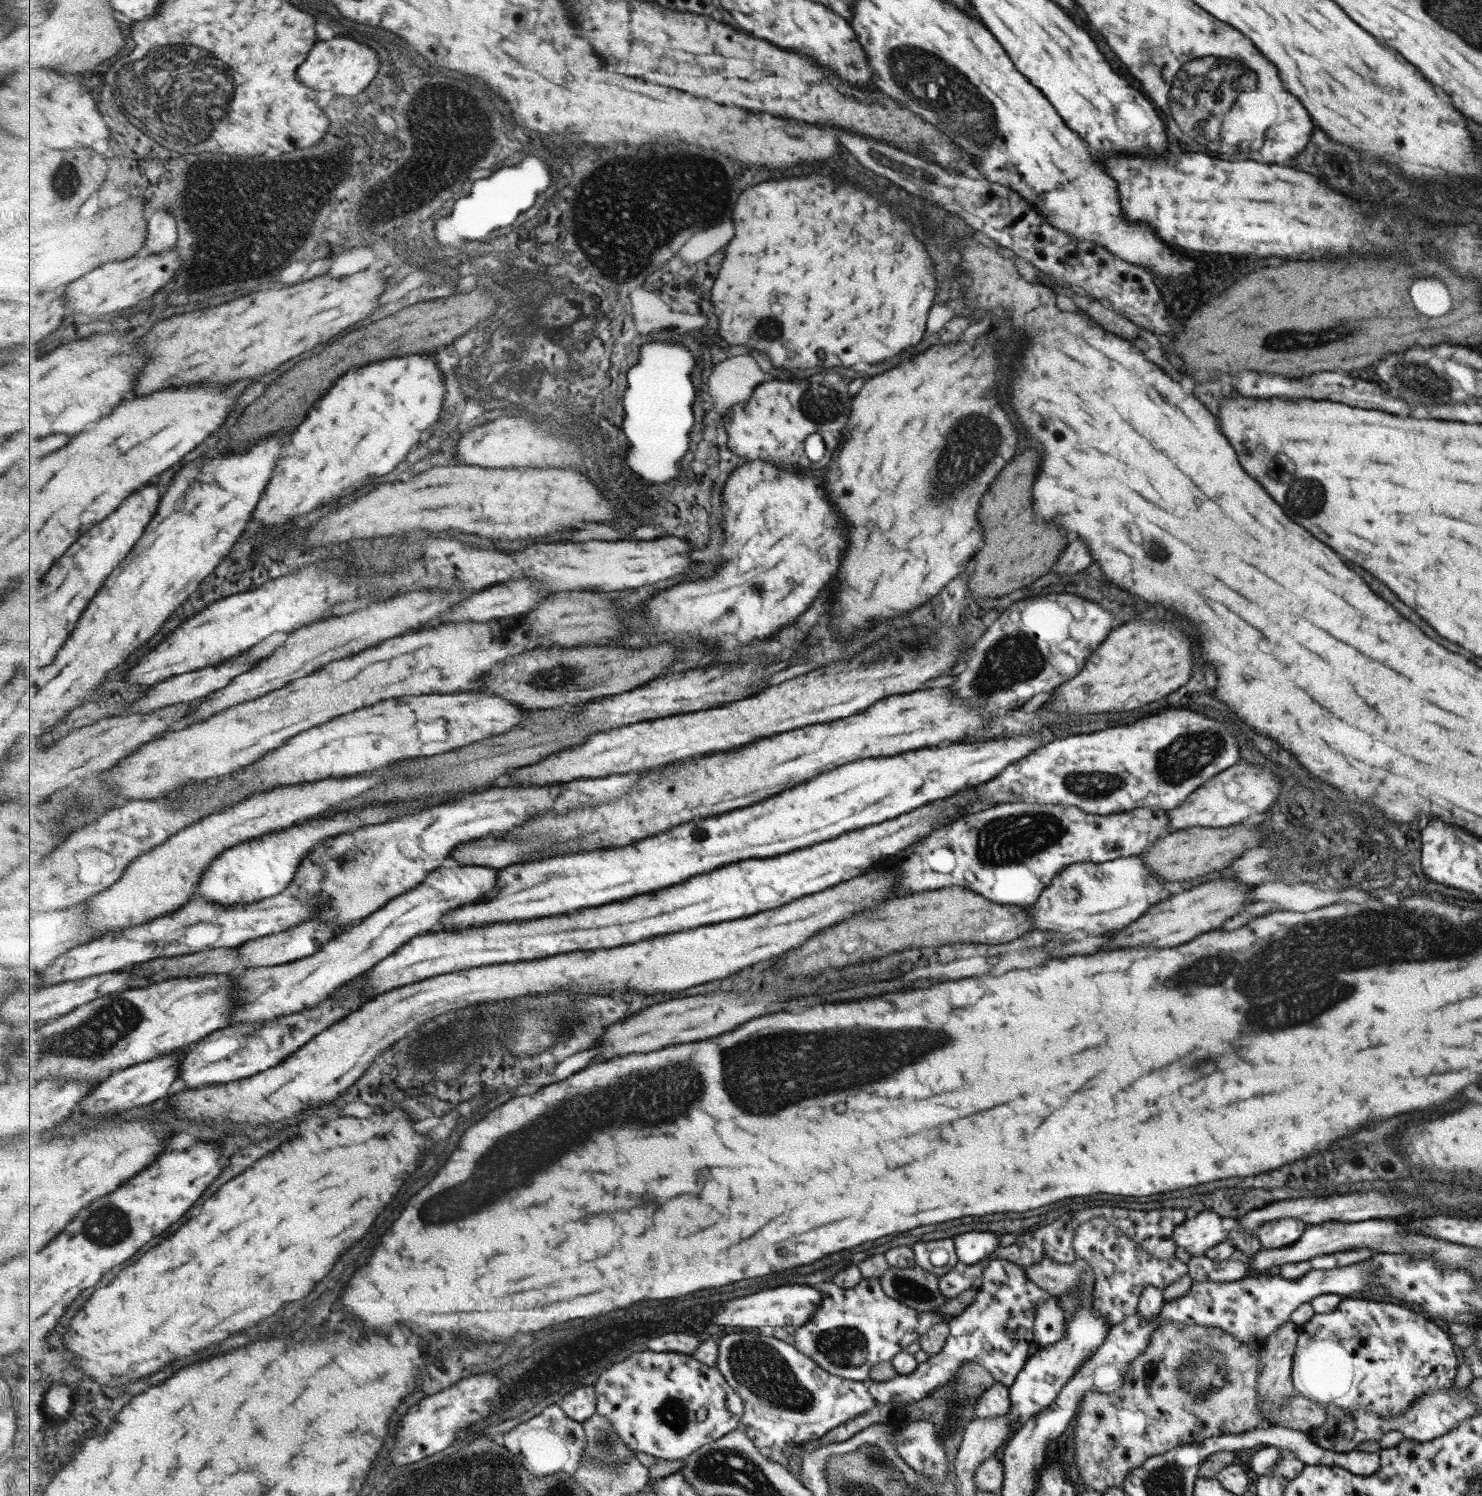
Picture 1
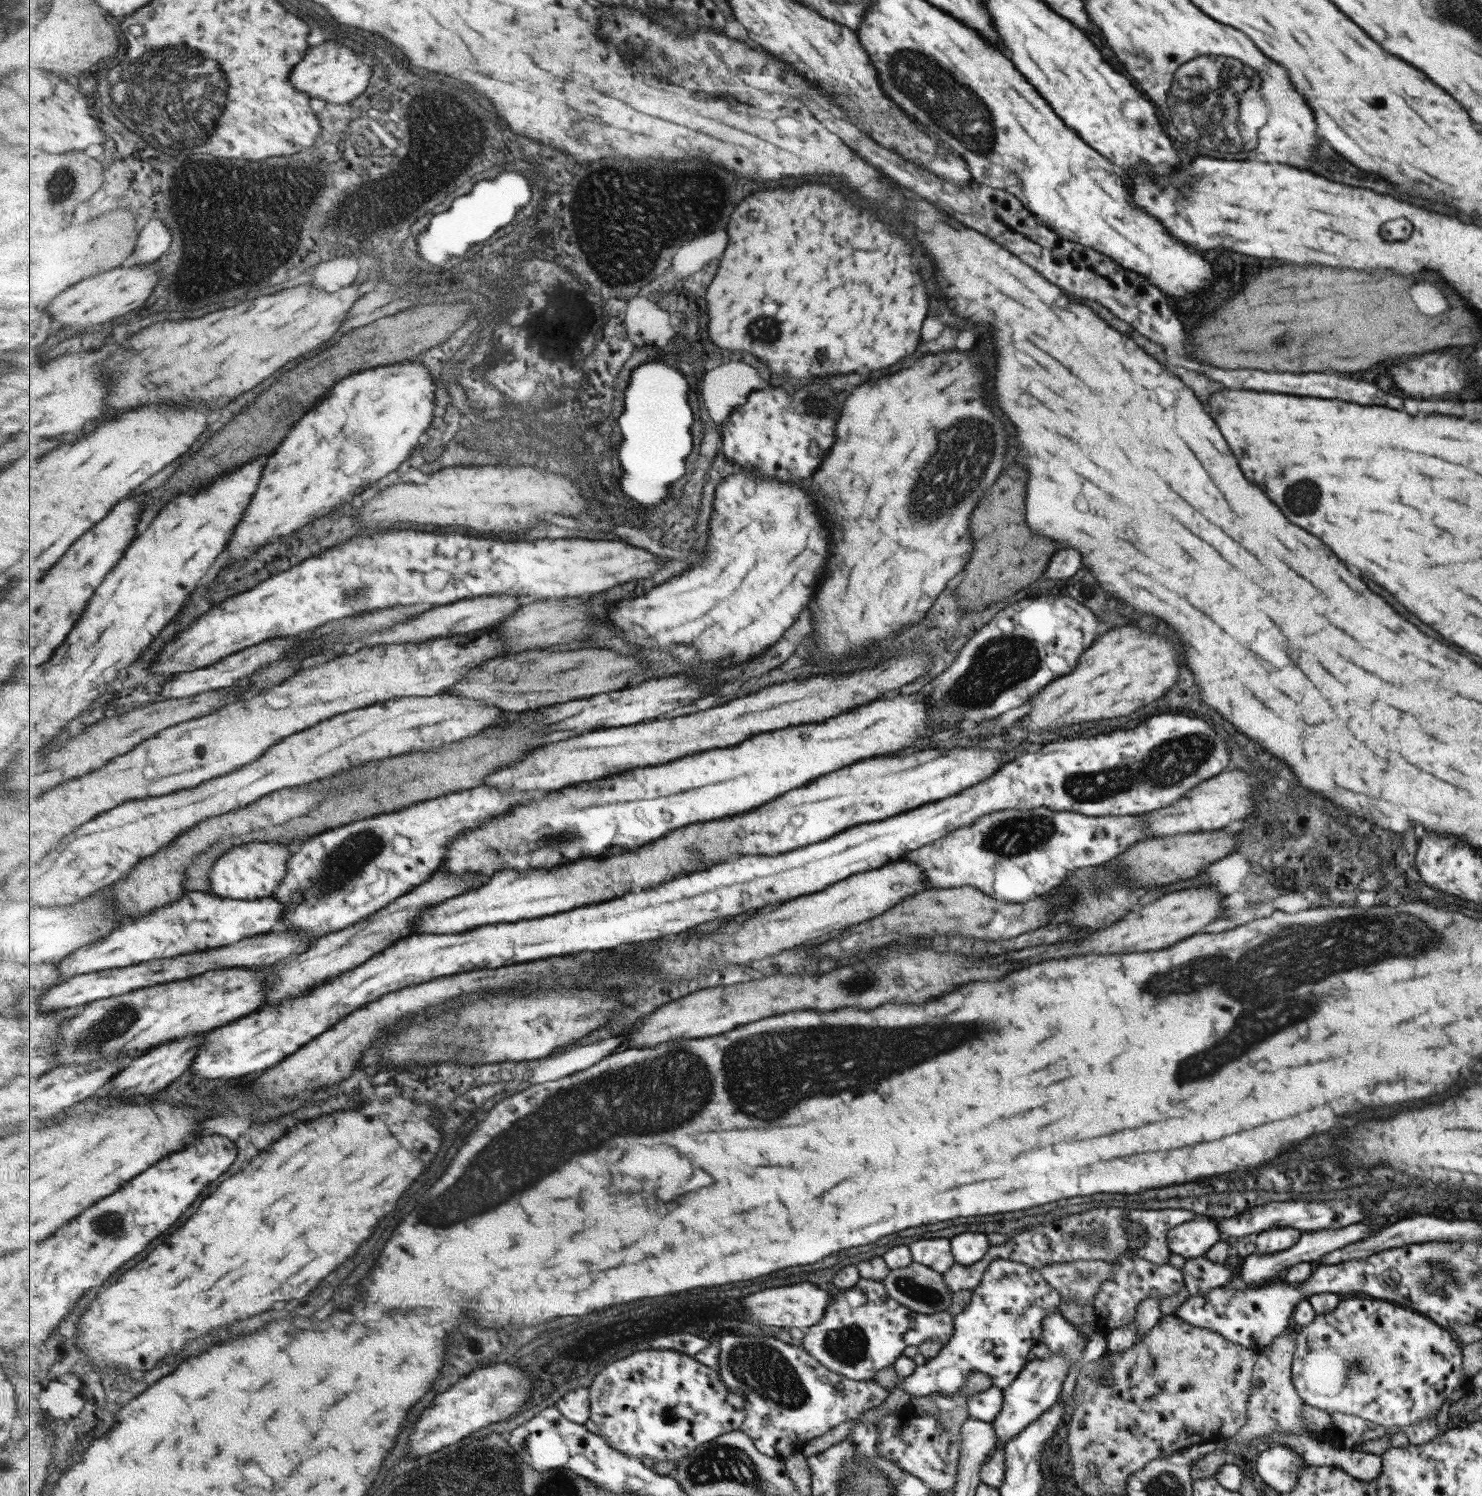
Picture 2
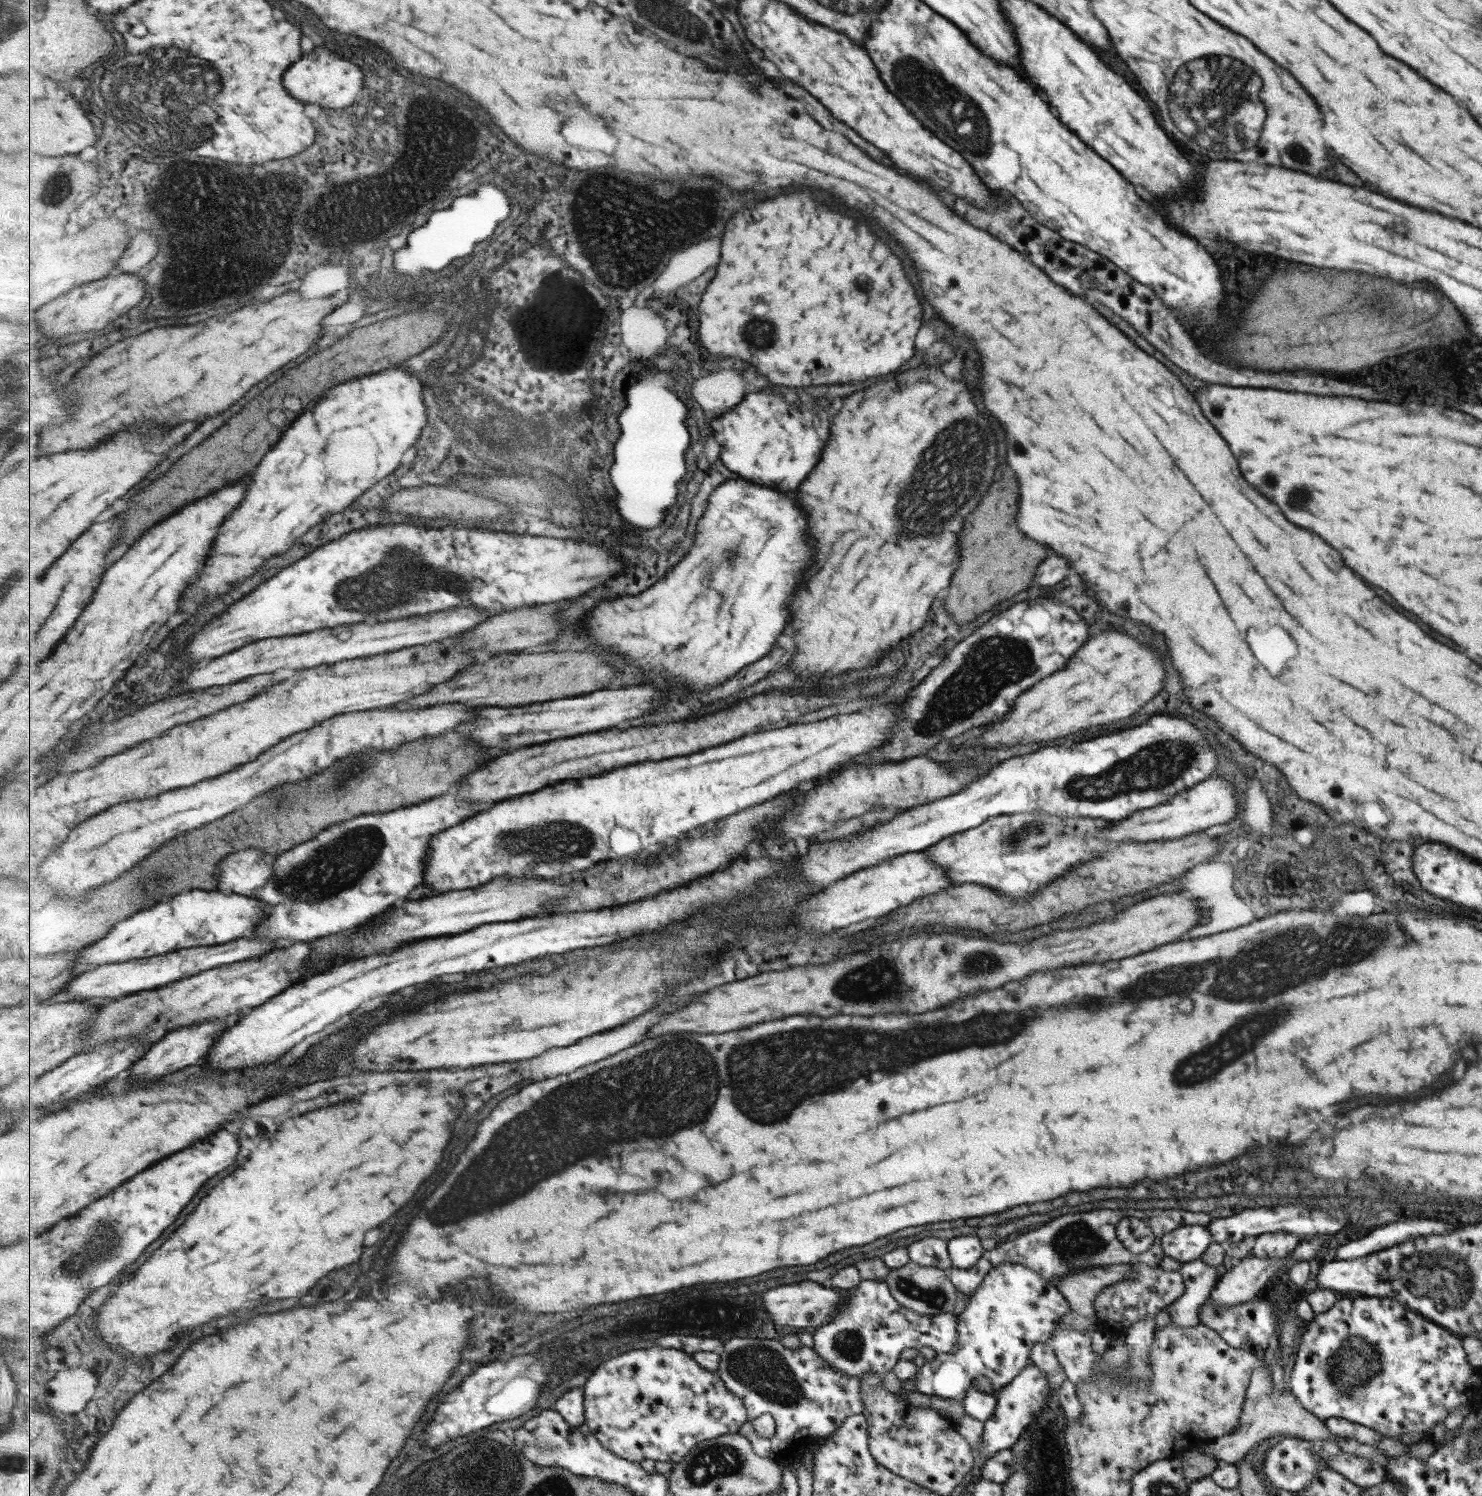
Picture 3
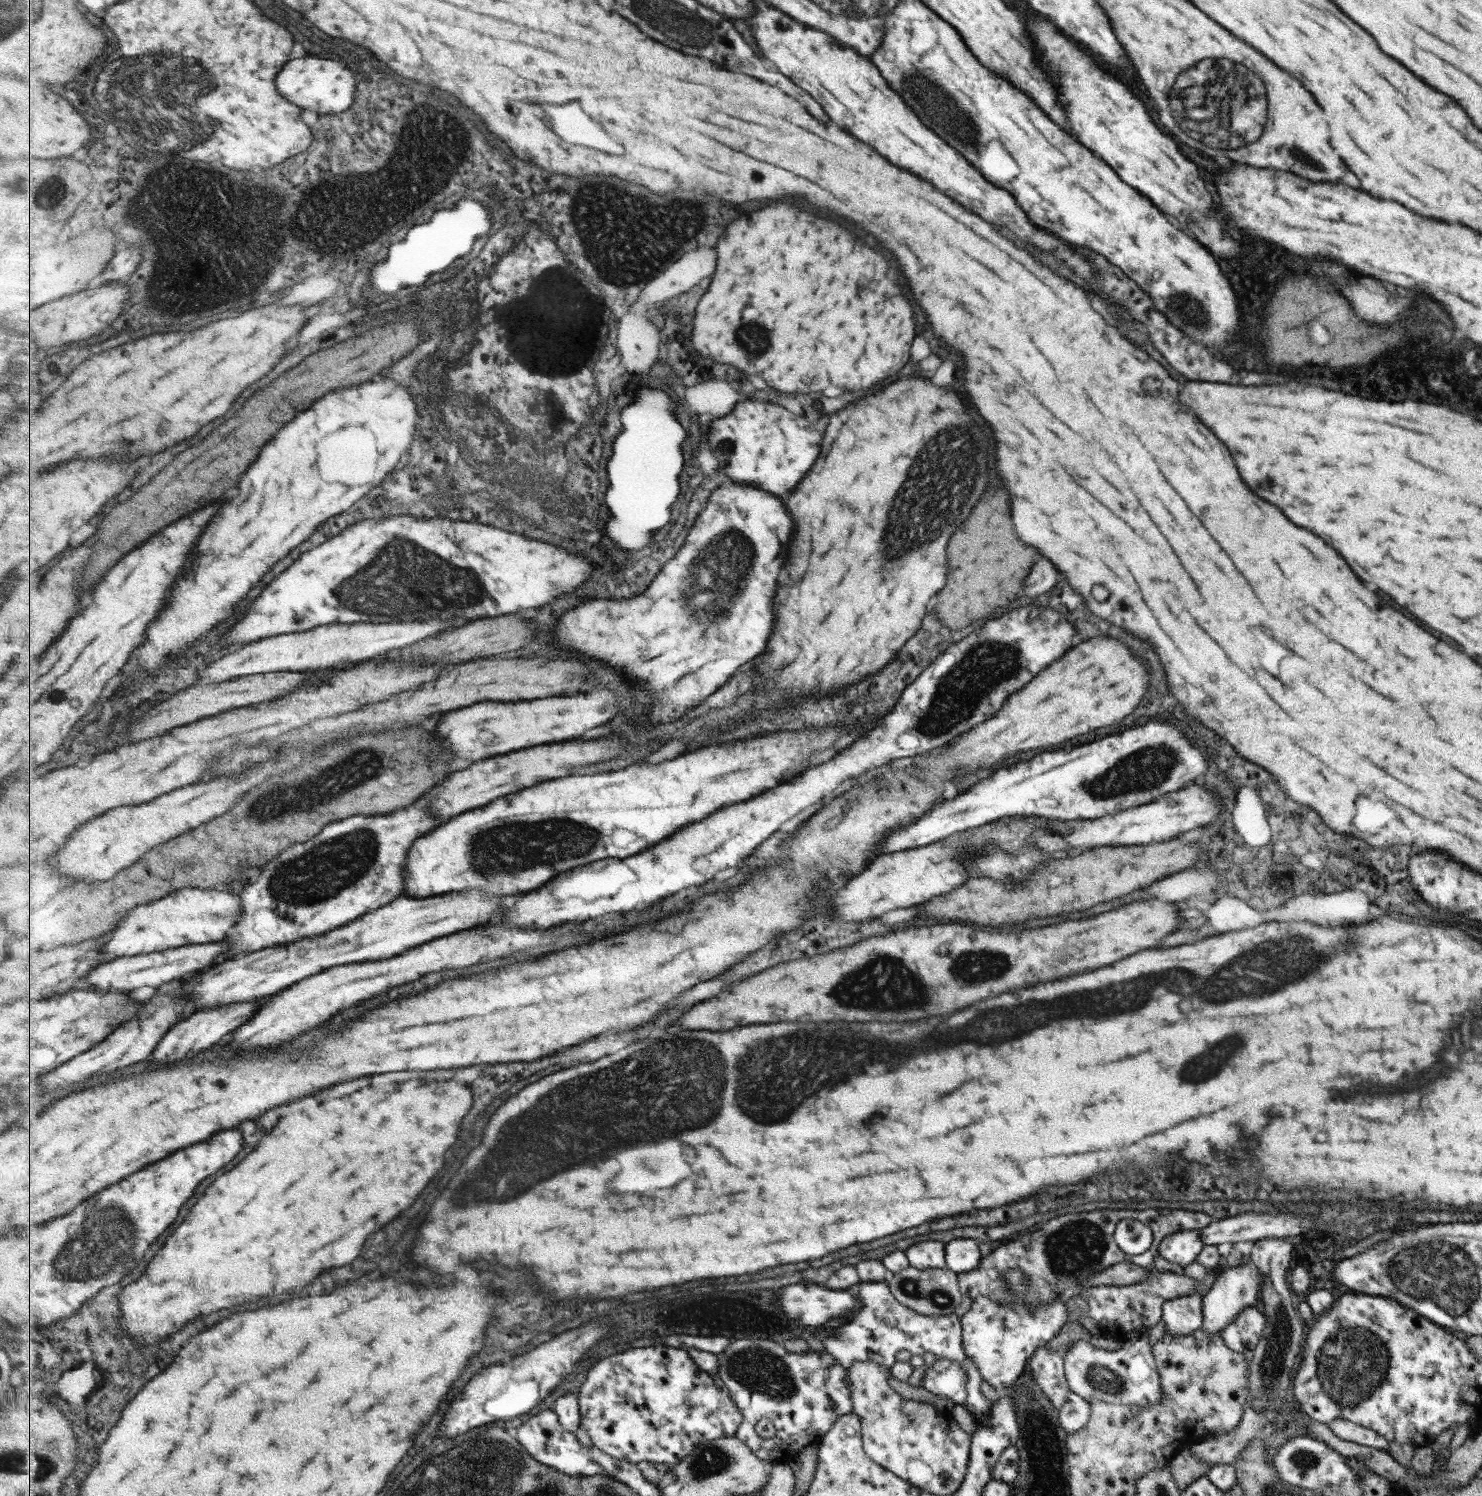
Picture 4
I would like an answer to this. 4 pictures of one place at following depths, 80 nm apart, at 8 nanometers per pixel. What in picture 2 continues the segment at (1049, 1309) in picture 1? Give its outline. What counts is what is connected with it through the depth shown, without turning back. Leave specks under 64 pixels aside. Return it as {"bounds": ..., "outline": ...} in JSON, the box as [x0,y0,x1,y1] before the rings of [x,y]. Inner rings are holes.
{"bounds":[1039,1310,1087,1368],"outline":[[[1052,1310],[1043,1321],[1041,1321],[1042,1331],[1039,1342],[1043,1343],[1053,1354],[1060,1354],[1068,1364],[1068,1368],[1073,1368],[1076,1362],[1081,1360],[1081,1355],[1087,1337],[1080,1334],[1078,1329],[1066,1323],[1059,1311]]]}

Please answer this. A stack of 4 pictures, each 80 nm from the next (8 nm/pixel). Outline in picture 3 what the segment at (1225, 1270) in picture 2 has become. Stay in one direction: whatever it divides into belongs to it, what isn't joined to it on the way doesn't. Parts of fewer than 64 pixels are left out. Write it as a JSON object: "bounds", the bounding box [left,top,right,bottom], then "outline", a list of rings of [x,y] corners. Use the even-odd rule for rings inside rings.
{"bounds":[1166,1258,1220,1326],"outline":[[[1200,1258],[1182,1263],[1180,1274],[1184,1290],[1179,1298],[1166,1306],[1170,1320],[1179,1326],[1199,1325],[1198,1308],[1208,1300],[1208,1294],[1220,1275]]]}

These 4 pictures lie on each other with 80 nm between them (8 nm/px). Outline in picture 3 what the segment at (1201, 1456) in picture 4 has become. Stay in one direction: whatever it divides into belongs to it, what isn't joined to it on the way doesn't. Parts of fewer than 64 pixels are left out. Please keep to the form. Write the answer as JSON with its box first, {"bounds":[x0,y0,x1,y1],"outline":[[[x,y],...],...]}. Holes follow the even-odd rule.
{"bounds":[1198,1361,1388,1467],"outline":[[[1262,1361],[1257,1363],[1250,1374],[1238,1424],[1235,1425],[1235,1428],[1231,1430],[1229,1434],[1207,1442],[1207,1444],[1199,1447],[1198,1450],[1201,1453],[1212,1454],[1221,1464],[1235,1464],[1247,1454],[1259,1440],[1277,1434],[1283,1437],[1297,1437],[1304,1441],[1316,1439],[1330,1449],[1342,1450],[1343,1452],[1354,1454],[1359,1458],[1368,1458],[1371,1464],[1378,1464],[1381,1467],[1386,1466],[1388,1463],[1388,1456],[1375,1446],[1357,1442],[1355,1439],[1337,1438],[1333,1436],[1324,1421],[1320,1421],[1316,1416],[1307,1412],[1299,1402],[1296,1401],[1295,1396],[1288,1390],[1287,1384],[1282,1386],[1280,1390],[1276,1390],[1268,1375],[1268,1368],[1266,1368],[1266,1364]]]}

